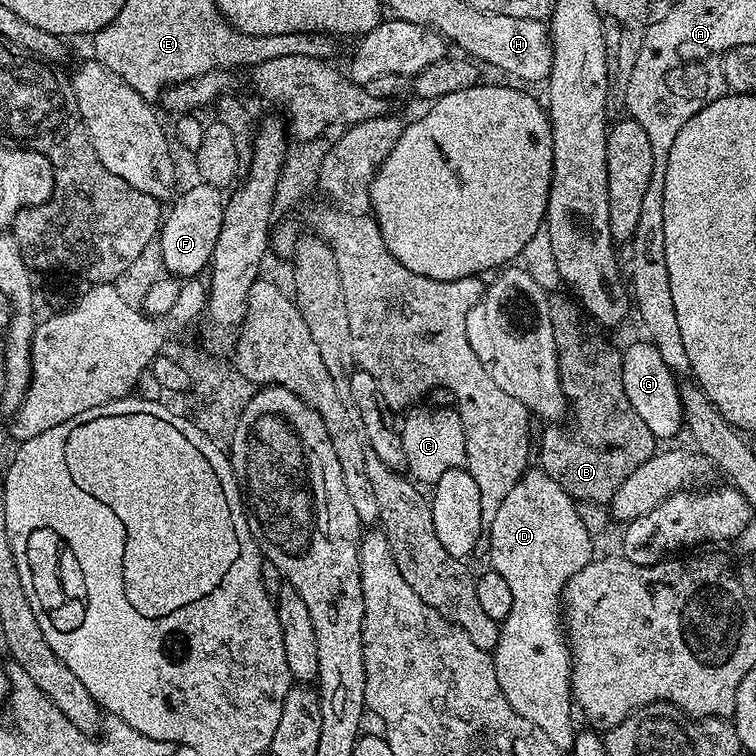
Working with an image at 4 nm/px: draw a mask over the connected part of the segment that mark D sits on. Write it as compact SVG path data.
M543 470L532 471L525 471L514 486L514 490L510 490L510 494L506 494L502 506L498 506L498 514L494 514L494 522L490 525L489 532L492 533L489 534L488 532L486 536L486 542L488 538L488 548L492 551L490 568L506 578L506 583L510 586L510 591L513 594L513 606L510 609L510 614L500 624L500 637L498 638L494 659L496 673L498 674L498 686L502 686L502 694L506 698L506 702L510 702L510 706L518 714L522 714L522 718L526 718L526 722L534 722L534 726L538 726L538 730L542 730L542 734L546 734L546 738L550 738L550 742L554 742L554 746L558 746L568 754L572 751L572 743L576 740L576 732L574 727L572 728L572 710L574 711L571 690L572 649L569 647L565 629L562 627L562 593L568 579L574 574L578 574L578 570L582 570L582 566L586 566L594 559L594 552L592 552L594 537L583 526L581 519L578 518L577 501L568 495L568 491L562 486L558 486L558 482L554 482L554 478L550 478Z

